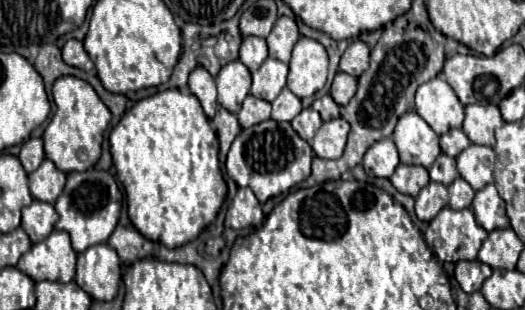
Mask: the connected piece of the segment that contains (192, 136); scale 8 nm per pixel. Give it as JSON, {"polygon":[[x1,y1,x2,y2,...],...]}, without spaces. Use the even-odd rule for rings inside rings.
{"polygon":[[164,90,136,102,110,132,116,176,128,198,128,216,136,230,166,248,198,238,214,222,226,198,218,160,218,138,200,102,180,90]]}

